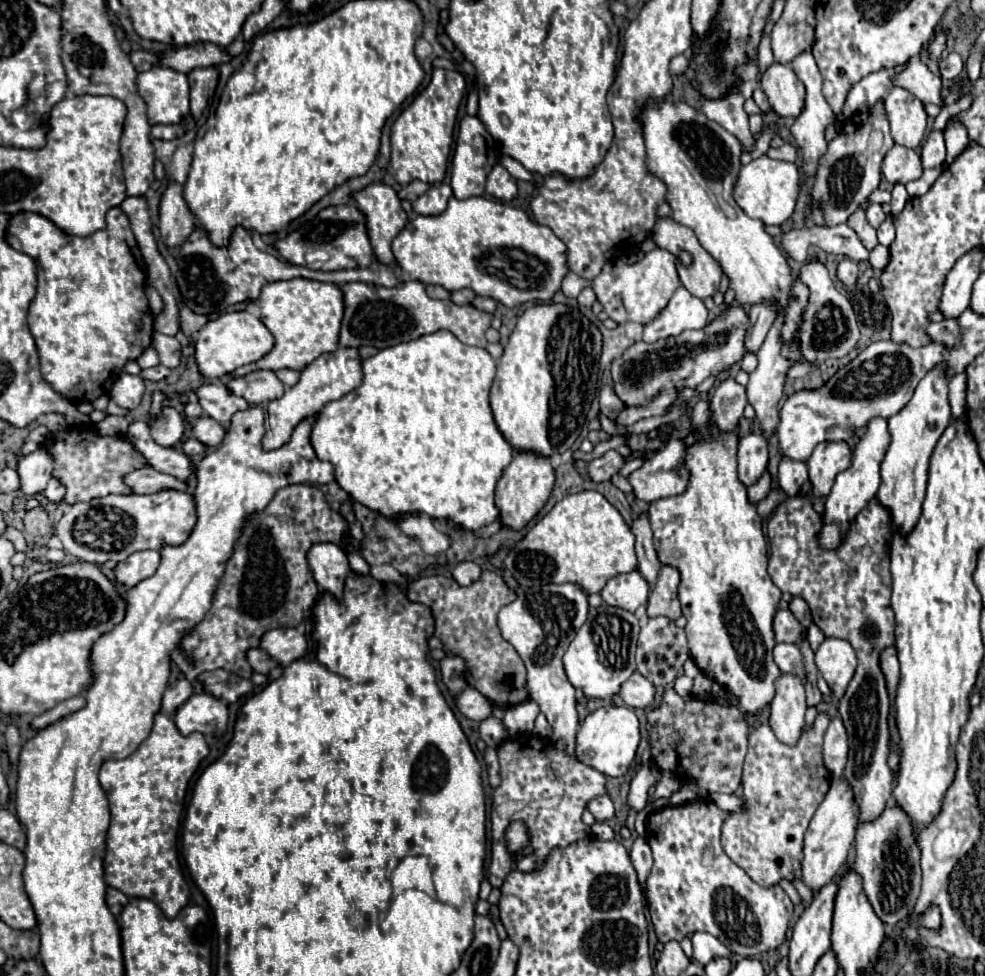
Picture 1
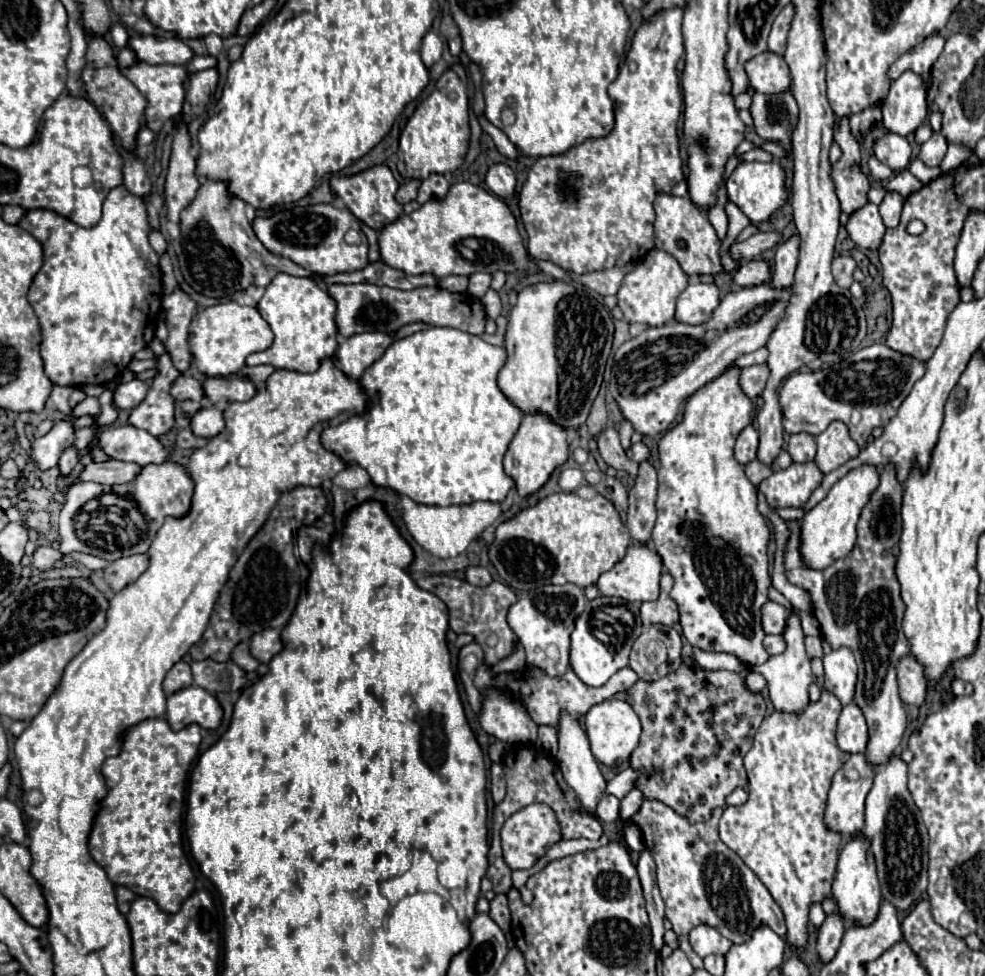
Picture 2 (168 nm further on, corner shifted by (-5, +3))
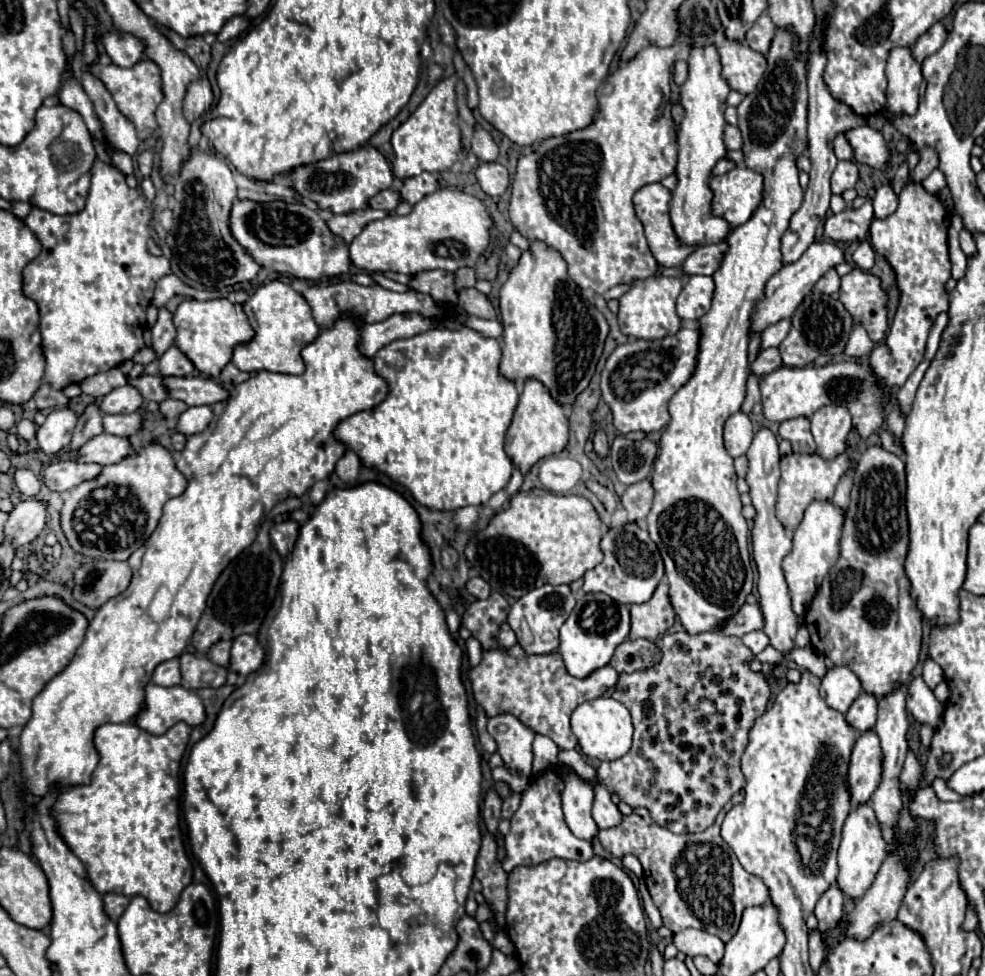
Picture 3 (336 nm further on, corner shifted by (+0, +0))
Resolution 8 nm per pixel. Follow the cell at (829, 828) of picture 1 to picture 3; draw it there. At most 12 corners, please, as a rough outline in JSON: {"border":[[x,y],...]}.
{"border":[[874,730],[858,736],[850,758],[852,806],[868,802],[882,780]]}

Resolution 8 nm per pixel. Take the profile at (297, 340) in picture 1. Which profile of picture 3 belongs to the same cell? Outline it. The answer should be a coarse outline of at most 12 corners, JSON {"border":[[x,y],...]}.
{"border":[[262,284],[244,304],[254,328],[232,364],[302,374],[320,328],[302,294]]}

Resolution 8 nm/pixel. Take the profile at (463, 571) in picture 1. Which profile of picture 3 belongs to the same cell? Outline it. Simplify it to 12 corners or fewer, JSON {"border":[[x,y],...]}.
{"border":[[482,578],[468,580],[466,590],[474,598],[490,596],[490,586]]}

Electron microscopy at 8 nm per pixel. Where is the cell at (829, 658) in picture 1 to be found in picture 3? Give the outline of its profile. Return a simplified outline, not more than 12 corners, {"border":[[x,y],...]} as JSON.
{"border":[[846,666],[822,678],[820,696],[842,714],[862,692]]}

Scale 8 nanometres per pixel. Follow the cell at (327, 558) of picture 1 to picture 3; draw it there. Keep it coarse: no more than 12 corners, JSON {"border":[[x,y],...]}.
{"border":[[280,522],[270,528],[270,542],[286,556],[300,524]]}

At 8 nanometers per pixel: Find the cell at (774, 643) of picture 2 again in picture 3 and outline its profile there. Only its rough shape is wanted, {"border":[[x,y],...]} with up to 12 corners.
{"border":[[762,630],[744,634],[744,642],[754,654],[770,644]]}

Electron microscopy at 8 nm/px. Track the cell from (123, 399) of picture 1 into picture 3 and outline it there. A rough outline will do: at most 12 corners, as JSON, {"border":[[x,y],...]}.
{"border":[[134,386],[114,388],[100,400],[104,414],[132,414],[142,396]]}

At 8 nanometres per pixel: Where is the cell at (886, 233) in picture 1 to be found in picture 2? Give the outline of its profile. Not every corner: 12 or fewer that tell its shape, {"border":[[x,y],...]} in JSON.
{"border":[[889,191],[879,205],[885,227],[899,225],[903,197]]}

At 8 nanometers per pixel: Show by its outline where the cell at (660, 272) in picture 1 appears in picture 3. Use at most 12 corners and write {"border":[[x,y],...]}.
{"border":[[680,278],[636,280],[620,298],[626,336],[660,340],[682,326]]}

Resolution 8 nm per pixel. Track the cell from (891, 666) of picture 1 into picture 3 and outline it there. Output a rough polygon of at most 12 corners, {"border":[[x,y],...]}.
{"border":[[918,676],[908,684],[908,712],[936,732],[944,704]]}

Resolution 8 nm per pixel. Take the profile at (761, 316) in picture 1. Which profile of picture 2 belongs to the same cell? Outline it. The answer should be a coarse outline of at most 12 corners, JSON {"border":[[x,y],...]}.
{"border":[[799,239],[777,247],[771,285],[787,289],[793,283]]}

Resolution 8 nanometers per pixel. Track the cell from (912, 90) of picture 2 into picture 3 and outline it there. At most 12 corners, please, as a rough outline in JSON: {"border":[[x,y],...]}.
{"border":[[910,46],[892,48],[886,64],[884,116],[914,114],[922,64]]}

